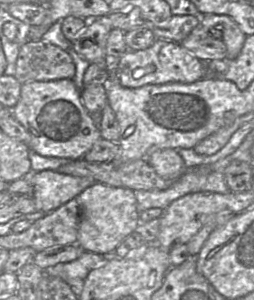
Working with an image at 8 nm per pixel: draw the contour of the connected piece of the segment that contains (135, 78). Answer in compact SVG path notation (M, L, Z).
M158 39L145 50L127 50L117 62L116 73L120 84L126 88L139 88L151 84L195 83L205 77L205 63L180 43Z

